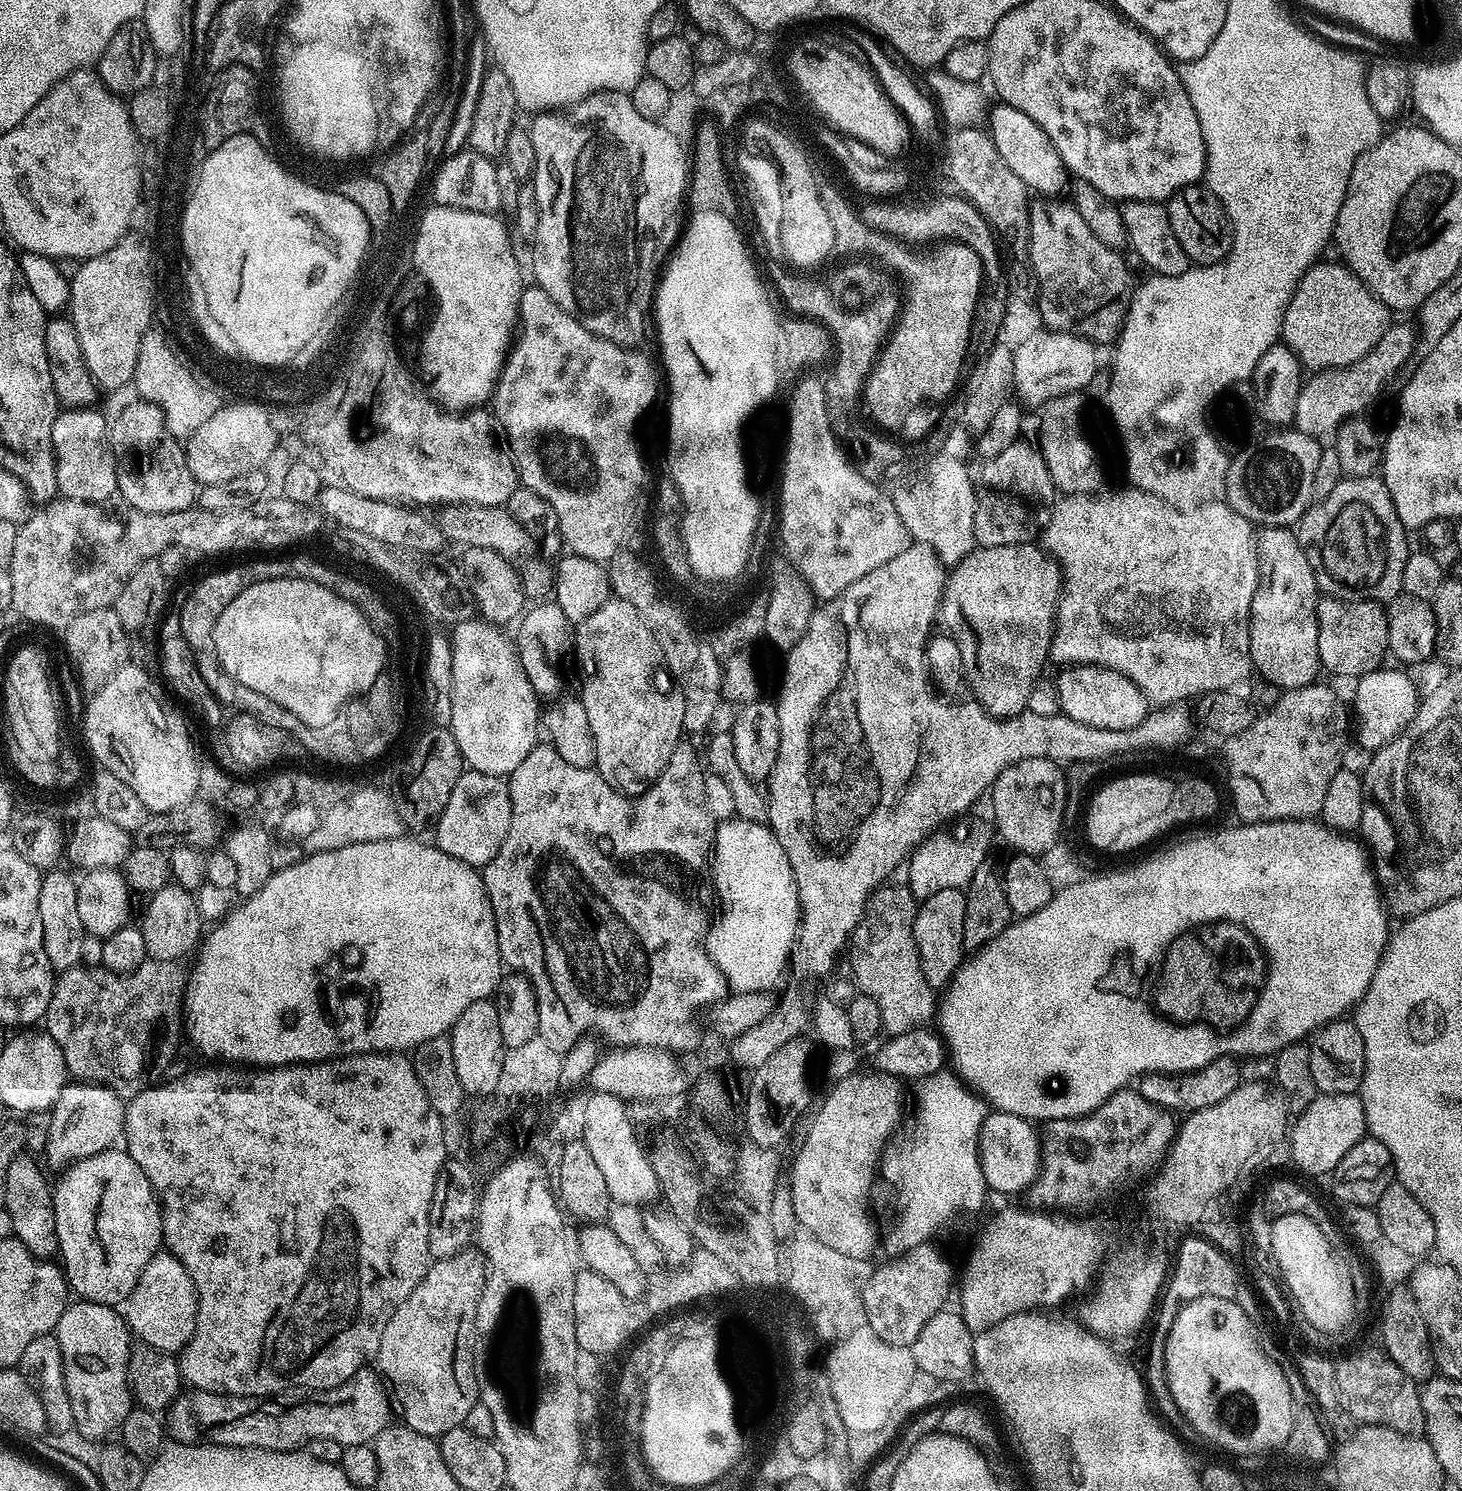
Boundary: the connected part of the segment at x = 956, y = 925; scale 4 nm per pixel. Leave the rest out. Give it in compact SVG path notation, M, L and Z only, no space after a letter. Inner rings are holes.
M959 888L939 890L926 897L916 910L914 922L914 942L918 946L918 958L926 982L934 990L947 989L956 975L956 969L965 959L962 942L962 922L966 918L966 898Z

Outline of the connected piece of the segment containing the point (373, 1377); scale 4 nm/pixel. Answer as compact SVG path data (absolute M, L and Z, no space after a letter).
M371 1367L359 1368L342 1386L343 1392L344 1396L332 1399L329 1404L324 1398L312 1398L309 1404L292 1404L289 1408L276 1404L280 1402L272 1398L253 1403L246 1406L246 1414L212 1424L207 1443L222 1444L225 1448L261 1448L267 1452L294 1452L314 1438L334 1438L334 1442L344 1446L372 1444L378 1433L390 1424L390 1396L381 1377Z

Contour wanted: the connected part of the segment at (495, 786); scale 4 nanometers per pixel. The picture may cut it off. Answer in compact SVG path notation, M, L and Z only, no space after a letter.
M465 770L450 794L450 802L446 802L440 819L434 825L434 843L446 855L458 858L463 864L483 866L498 854L511 825L512 807L507 779Z

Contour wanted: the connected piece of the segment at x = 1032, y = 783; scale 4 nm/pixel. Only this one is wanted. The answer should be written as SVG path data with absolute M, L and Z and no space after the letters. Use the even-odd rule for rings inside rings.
M1026 758L1006 766L990 789L992 816L996 819L995 831L1016 848L1017 853L1039 857L1048 849L1057 847L1060 823L1064 820L1064 792L1066 793L1066 772L1061 765L1046 758Z

